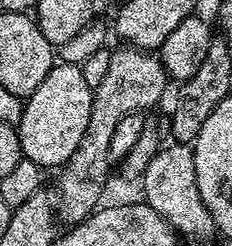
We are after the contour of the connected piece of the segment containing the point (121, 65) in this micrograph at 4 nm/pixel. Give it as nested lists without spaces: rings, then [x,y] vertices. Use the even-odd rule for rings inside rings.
[[[134,48],[122,49],[111,50],[105,80],[101,80],[101,84],[94,87],[91,95],[91,111],[89,124],[85,127],[85,136],[81,136],[77,152],[73,152],[73,156],[69,156],[69,160],[58,171],[57,214],[62,221],[64,218],[70,225],[85,221],[104,201],[103,189],[107,186],[107,177],[110,176],[113,165],[109,143],[113,141],[113,131],[116,130],[117,123],[130,114],[155,108],[153,106],[162,100],[169,85],[167,69],[154,53]]]

